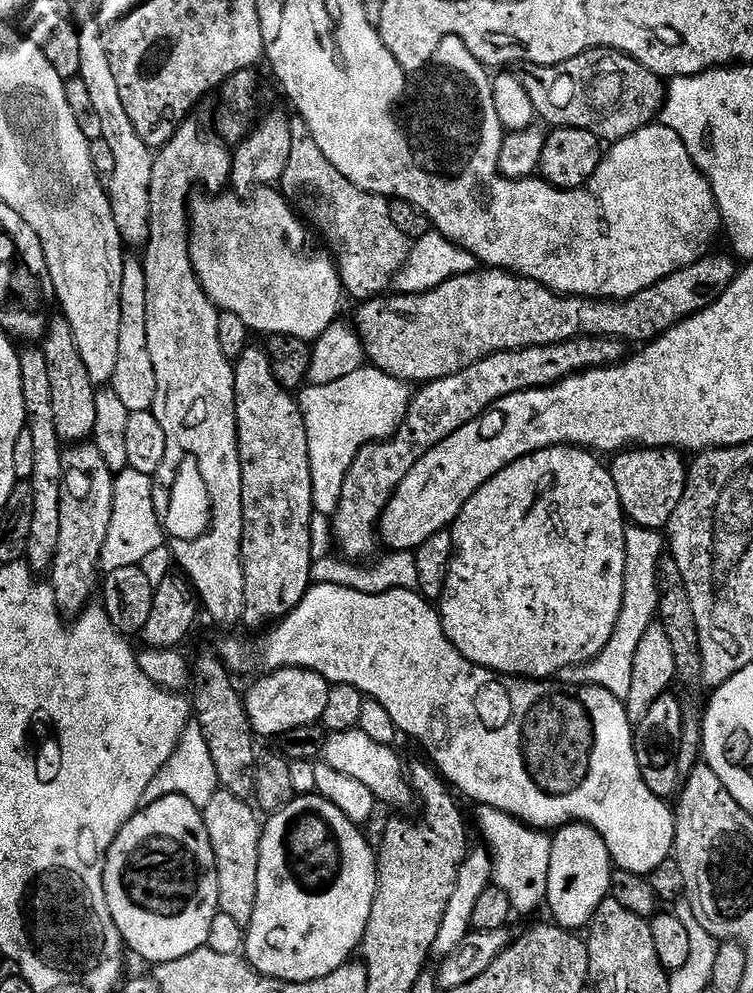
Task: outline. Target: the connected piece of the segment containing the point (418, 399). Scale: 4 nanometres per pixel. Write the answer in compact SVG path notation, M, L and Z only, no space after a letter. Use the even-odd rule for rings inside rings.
M581 338L578 340L567 340L550 346L534 346L533 348L519 348L518 350L506 350L495 352L486 358L482 358L474 366L466 366L458 374L450 374L441 380L430 380L413 395L412 402L408 406L408 413L396 433L387 440L375 444L368 444L354 458L346 478L342 482L341 500L338 502L337 510L330 517L332 521L332 534L335 547L339 555L346 561L364 562L376 552L378 548L378 525L380 516L386 510L394 490L410 474L414 462L422 458L438 442L442 442L454 430L466 426L474 418L478 418L490 405L506 398L510 394L529 392L535 388L548 388L559 380L565 380L567 376L575 376L578 372L586 372L589 368L603 368L609 364L618 364L625 359L625 345L621 341L611 338Z

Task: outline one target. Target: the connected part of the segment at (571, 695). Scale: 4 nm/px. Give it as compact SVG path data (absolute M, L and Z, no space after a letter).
M313 583L302 602L288 616L275 621L267 629L268 637L264 640L264 649L260 652L260 660L265 669L278 668L308 668L312 672L322 674L329 685L349 684L364 693L365 697L382 702L394 718L397 733L409 736L412 740L420 740L422 747L428 751L427 759L431 761L437 772L457 793L465 792L477 805L485 804L497 808L499 812L510 814L515 820L521 820L529 828L537 830L555 830L565 824L588 824L598 832L606 842L612 855L612 863L617 869L630 871L636 875L647 877L662 862L673 855L675 846L676 818L671 807L668 808L661 797L655 796L646 786L642 778L642 770L638 770L636 757L636 742L634 739L634 724L628 719L625 701L619 700L610 690L598 686L580 686L579 684L562 684L555 679L530 680L518 676L503 676L501 672L492 672L489 668L478 666L467 660L446 638L444 628L440 624L439 611L429 601L420 595L419 591L410 589L392 589L388 593L364 594L346 586Z

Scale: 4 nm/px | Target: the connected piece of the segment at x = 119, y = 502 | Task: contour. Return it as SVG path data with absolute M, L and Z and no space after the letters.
M127 467L123 472L115 473L114 506L110 518L110 530L106 538L104 553L100 559L100 567L105 573L118 570L122 566L139 566L142 558L150 554L150 550L165 547L166 537L156 507L154 506L153 477L138 474L138 470Z

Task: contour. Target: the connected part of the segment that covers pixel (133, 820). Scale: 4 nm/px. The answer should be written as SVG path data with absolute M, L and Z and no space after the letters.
M166 796L154 802L148 807L141 807L136 815L131 816L122 826L122 830L114 838L110 846L107 858L104 859L104 893L106 902L110 906L110 914L114 926L118 926L120 937L124 939L127 951L137 952L144 960L149 960L152 966L174 962L178 958L186 958L186 954L194 954L194 950L205 947L210 933L210 926L213 925L216 913L220 910L218 902L218 870L216 869L216 859L214 850L210 846L210 834L206 834L204 825L204 813L196 808L186 798L182 796Z

